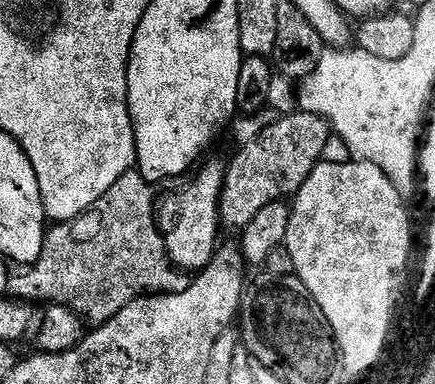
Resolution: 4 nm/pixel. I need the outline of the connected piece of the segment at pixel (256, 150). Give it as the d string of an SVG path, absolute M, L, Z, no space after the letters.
M297 111L275 119L277 121L273 125L266 126L253 141L241 147L232 162L227 162L220 199L220 223L225 230L243 231L250 219L262 211L262 207L295 198L302 183L306 183L314 167L321 164L325 156L323 153L328 149L330 126L324 117L317 113Z

